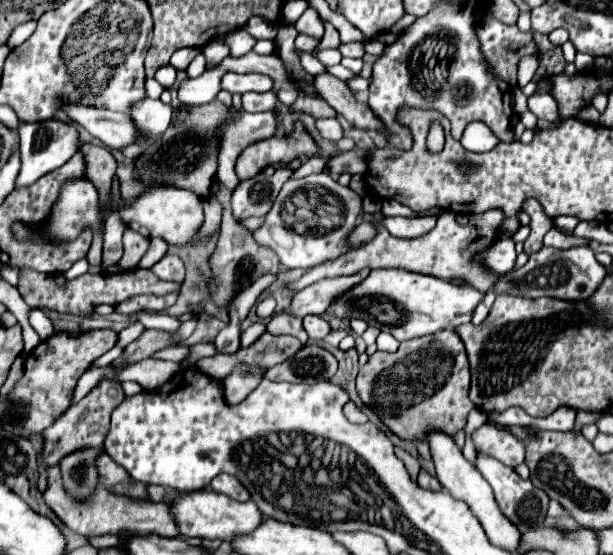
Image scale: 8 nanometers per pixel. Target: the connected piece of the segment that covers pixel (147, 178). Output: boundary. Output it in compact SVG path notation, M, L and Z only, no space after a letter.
M213 100L203 106L193 106L191 116L179 124L171 124L159 140L151 142L145 148L145 154L135 160L135 166L119 166L117 176L121 182L121 196L125 200L135 198L151 184L175 184L179 188L187 188L201 198L209 196L211 182L217 172L217 140L215 130L217 126L227 120L231 114L219 100Z

